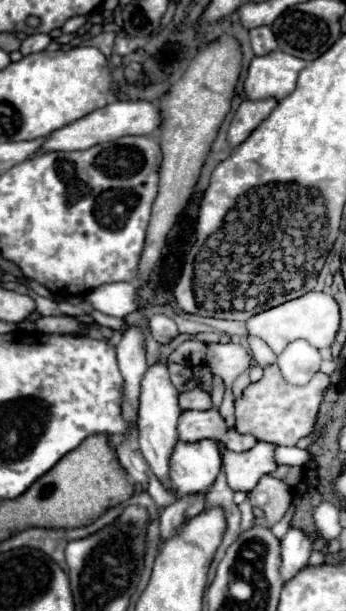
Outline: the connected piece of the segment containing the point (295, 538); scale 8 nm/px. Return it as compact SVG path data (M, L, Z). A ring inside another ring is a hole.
M289 528L289 532L281 540L281 556L283 556L281 576L283 576L283 580L293 578L301 568L307 566L311 550L313 550L313 546L311 546L309 536L299 528Z

